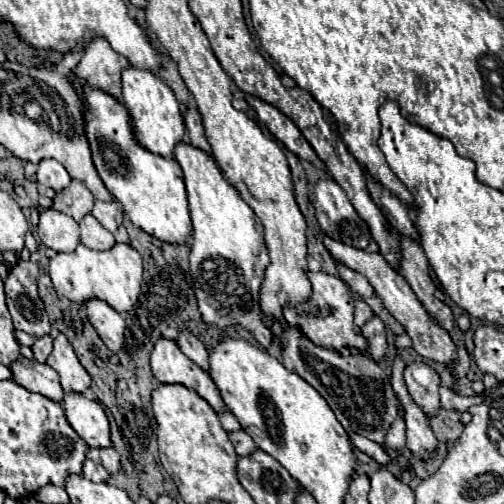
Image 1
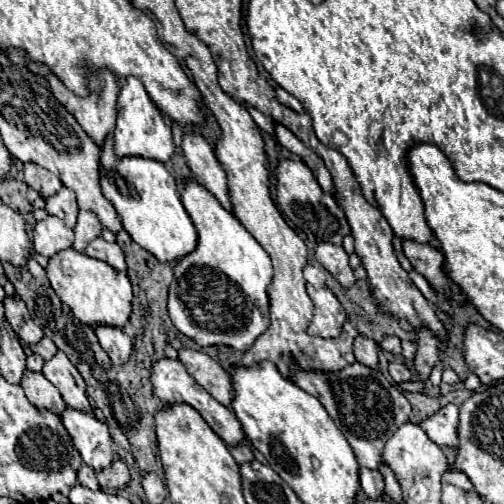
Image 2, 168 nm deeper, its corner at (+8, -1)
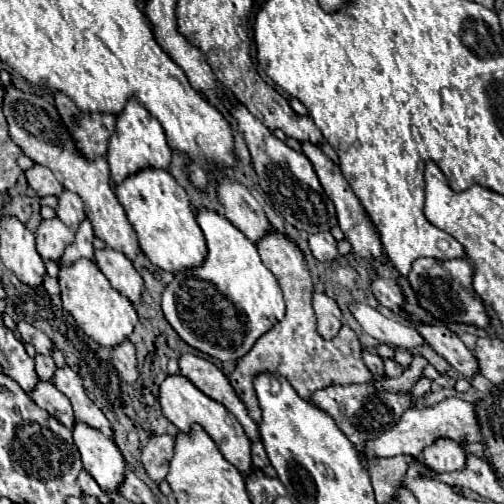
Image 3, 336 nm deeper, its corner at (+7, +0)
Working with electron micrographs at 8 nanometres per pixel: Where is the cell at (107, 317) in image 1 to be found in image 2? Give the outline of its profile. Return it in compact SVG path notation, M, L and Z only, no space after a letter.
M96 325L94 331L98 335L98 341L100 341L102 349L112 359L112 363L124 365L128 361L128 357L130 357L130 351L132 351L130 337L122 329L108 327L108 325Z

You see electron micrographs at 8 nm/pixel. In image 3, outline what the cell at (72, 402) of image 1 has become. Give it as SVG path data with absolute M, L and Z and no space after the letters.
M75 422L73 440L79 448L83 468L97 480L103 490L115 492L117 486L123 482L125 470L125 460L117 444L101 434L101 430L85 426L85 422Z

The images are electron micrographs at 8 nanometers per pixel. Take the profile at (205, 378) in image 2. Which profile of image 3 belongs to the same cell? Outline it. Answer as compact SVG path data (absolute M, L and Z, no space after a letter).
M181 354L181 358L179 358L179 370L203 394L207 394L209 398L221 402L231 414L235 414L237 420L243 424L245 434L251 438L251 442L255 442L259 438L257 424L251 420L251 416L247 412L247 406L241 402L241 398L237 396L237 392L233 390L231 382L227 380L227 376L221 372L221 368L217 368L213 362L205 360L201 356Z

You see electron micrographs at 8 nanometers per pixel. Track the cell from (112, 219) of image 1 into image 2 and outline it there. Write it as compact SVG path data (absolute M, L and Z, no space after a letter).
M80 211L80 213L78 213L78 223L76 223L76 227L74 227L74 233L76 233L76 239L74 239L72 249L76 249L78 253L84 253L86 245L88 245L92 239L100 237L102 225L100 225L100 221L96 219L96 215L92 215L90 211Z

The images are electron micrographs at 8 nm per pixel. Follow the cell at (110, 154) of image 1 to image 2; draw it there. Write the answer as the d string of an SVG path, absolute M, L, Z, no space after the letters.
M108 137L100 155L102 193L116 207L124 229L130 237L158 261L178 261L196 249L196 229L180 201L176 181L164 163L144 157L118 159L114 153L114 141Z

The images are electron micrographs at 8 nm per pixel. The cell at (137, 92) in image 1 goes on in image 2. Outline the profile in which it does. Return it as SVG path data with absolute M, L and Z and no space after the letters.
M128 77L122 81L118 95L118 121L114 129L114 151L116 157L146 157L154 161L166 163L174 155L172 131L158 107L150 101L144 85L136 77Z

